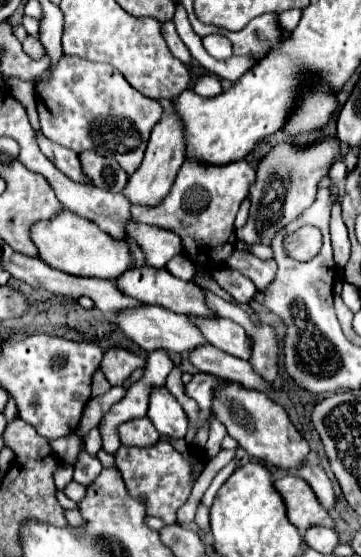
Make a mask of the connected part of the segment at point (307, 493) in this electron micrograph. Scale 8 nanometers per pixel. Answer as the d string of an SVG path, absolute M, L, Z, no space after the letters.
M289 472L287 476L279 478L275 488L281 492L287 504L287 516L299 528L299 532L305 532L311 526L335 526L329 512L317 500L315 492L297 474Z

